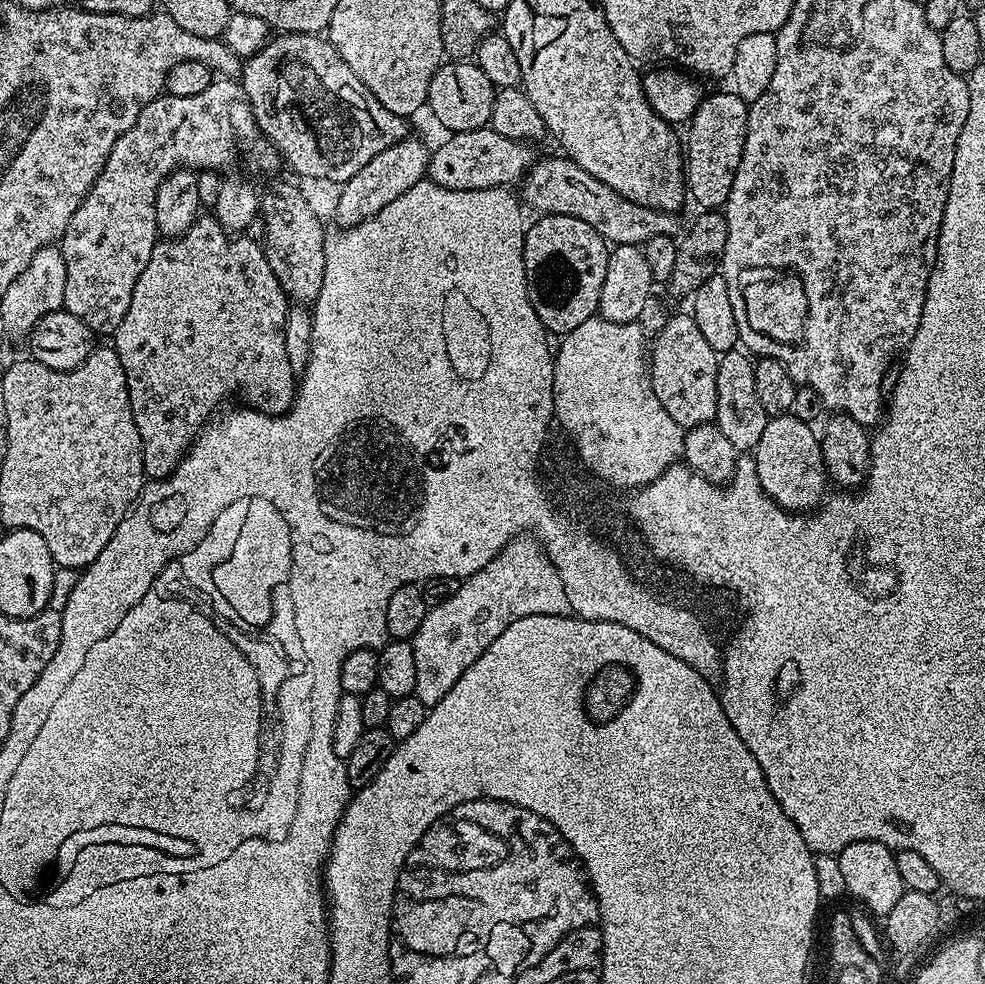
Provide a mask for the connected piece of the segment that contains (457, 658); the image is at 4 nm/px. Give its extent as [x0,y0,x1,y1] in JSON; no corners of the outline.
[412,534,573,704]

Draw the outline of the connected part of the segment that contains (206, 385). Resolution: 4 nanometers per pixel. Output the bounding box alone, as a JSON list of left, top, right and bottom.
[114,214,298,481]

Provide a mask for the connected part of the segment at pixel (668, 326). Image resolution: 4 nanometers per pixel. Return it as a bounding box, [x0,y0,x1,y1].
[650,311,718,430]

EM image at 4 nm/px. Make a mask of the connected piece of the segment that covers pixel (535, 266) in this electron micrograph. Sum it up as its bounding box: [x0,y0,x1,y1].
[524,214,609,338]

